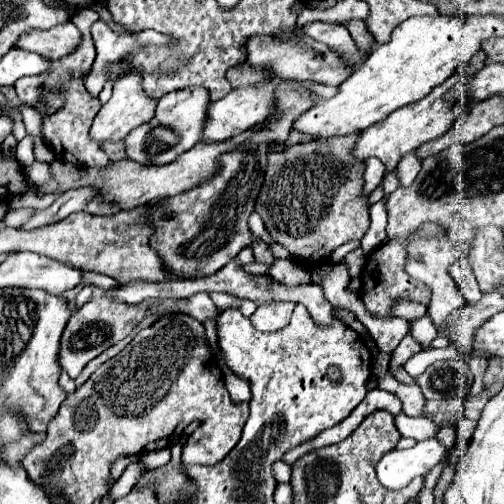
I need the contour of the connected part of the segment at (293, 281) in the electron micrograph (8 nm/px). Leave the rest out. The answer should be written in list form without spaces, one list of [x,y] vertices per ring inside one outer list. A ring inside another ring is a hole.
[[[274,258],[274,262],[268,266],[268,274],[278,280],[280,284],[284,284],[286,288],[294,288],[300,284],[310,284],[310,272],[304,270],[302,266],[298,266],[292,260],[284,260],[284,258]]]

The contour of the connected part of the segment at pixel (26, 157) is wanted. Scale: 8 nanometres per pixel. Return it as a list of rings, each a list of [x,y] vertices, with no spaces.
[[[26,134],[16,146],[16,158],[20,158],[20,162],[24,166],[30,166],[34,162],[34,148],[32,148],[32,144],[34,144],[34,138],[30,134]]]

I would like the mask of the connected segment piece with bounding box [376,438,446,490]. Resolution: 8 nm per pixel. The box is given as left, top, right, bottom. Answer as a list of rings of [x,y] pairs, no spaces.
[[[436,438],[416,442],[416,446],[408,450],[394,448],[376,464],[376,476],[382,486],[400,490],[416,476],[426,476],[436,464],[444,460],[444,454],[446,446]]]

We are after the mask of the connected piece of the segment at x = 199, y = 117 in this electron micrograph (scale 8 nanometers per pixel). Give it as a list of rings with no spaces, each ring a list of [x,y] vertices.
[[[182,88],[162,96],[158,100],[154,118],[126,136],[128,158],[138,160],[140,164],[168,164],[176,160],[180,154],[184,154],[194,144],[200,142],[210,104],[212,100],[206,88]]]

